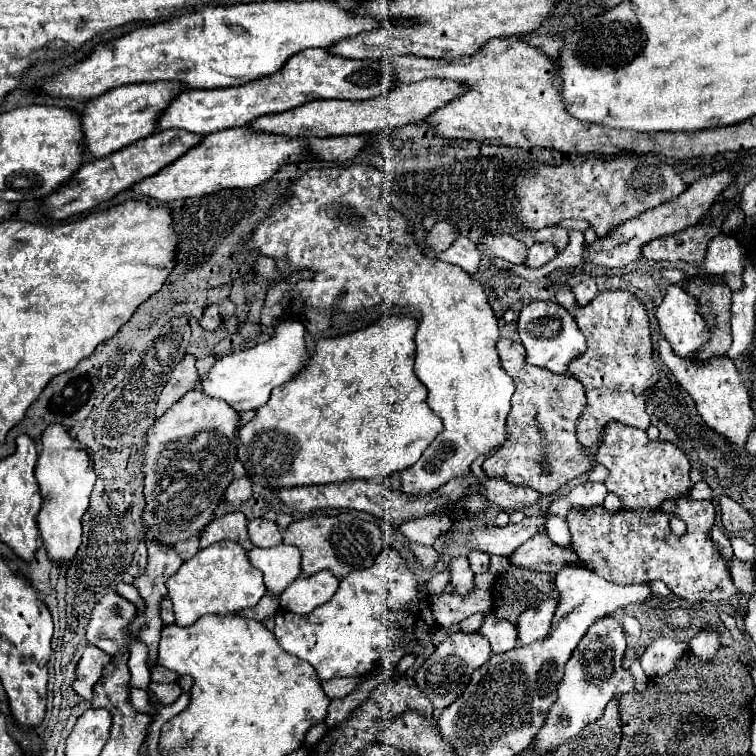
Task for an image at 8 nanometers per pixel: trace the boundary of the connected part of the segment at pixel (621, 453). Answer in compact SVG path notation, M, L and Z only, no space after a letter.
M622 423L606 425L604 433L602 433L600 447L594 457L598 463L608 467L610 475L606 479L606 487L608 487L608 491L612 491L620 497L624 509L658 509L662 505L662 501L672 499L672 497L676 499L676 497L684 495L690 485L690 477L688 477L690 463L688 463L686 455L676 445L672 445L668 441L648 441L646 433L636 427L628 427Z

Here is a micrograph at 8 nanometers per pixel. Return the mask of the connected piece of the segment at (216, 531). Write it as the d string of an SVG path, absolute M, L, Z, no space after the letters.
M240 511L226 513L224 517L214 519L200 537L200 549L208 547L212 543L218 543L218 541L226 541L226 539L242 545L246 551L254 549L254 543L248 537L246 525L248 525L248 521L246 521L244 513L240 513Z

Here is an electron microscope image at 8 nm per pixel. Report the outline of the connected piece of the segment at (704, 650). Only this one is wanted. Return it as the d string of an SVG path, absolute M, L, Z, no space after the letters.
M698 631L692 639L692 653L702 661L710 661L720 649L720 637L714 631Z

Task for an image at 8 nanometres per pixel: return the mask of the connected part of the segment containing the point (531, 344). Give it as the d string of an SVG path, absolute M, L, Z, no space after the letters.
M532 301L518 315L518 335L526 349L526 363L544 367L558 375L570 375L568 365L572 359L586 351L586 339L580 333L574 317L558 303L552 301Z

